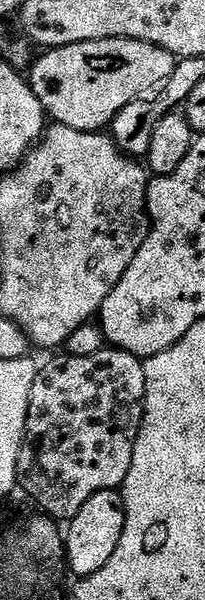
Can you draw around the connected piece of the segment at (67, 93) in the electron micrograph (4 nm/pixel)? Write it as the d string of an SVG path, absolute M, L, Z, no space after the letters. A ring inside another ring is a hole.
M98 39L44 50L29 68L29 82L44 112L56 124L102 132L134 99L150 96L173 73L175 55L136 39Z

